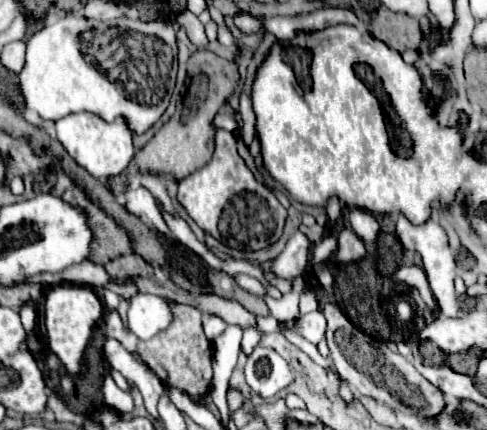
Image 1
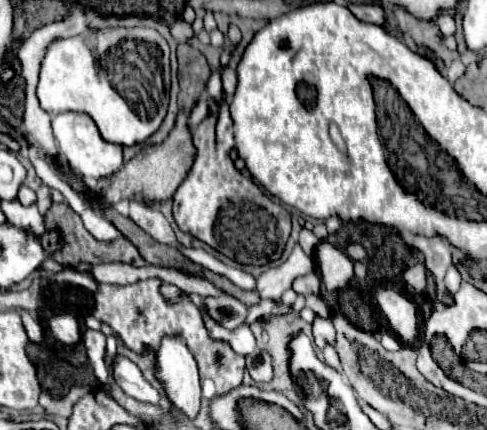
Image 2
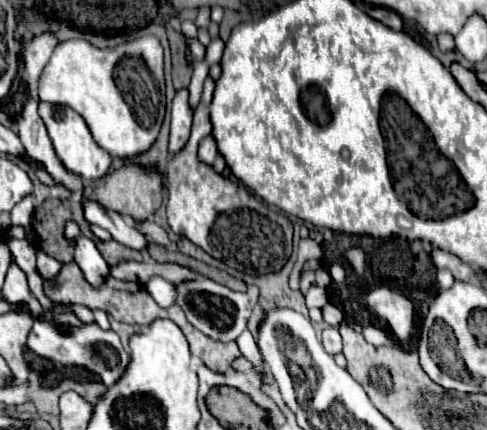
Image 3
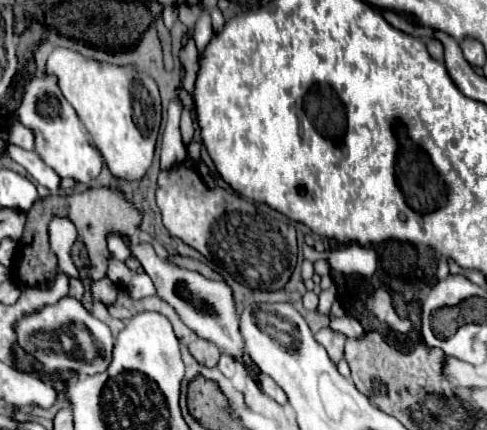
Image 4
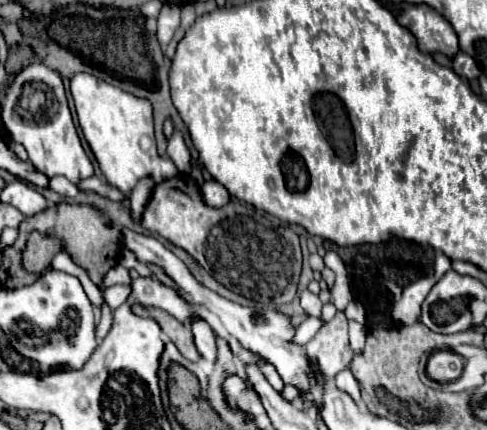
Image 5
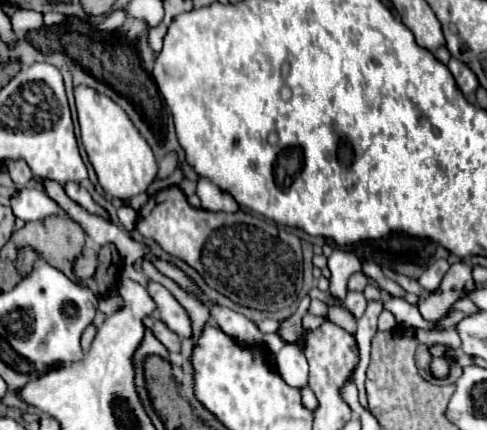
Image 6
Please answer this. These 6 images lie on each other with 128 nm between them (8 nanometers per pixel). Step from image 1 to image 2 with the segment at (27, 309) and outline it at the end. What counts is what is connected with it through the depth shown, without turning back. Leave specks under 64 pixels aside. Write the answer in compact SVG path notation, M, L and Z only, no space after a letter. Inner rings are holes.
M22 312L22 324L24 324L24 330L28 334L28 338L32 342L42 342L44 340L44 330L40 323L33 317L30 312Z

